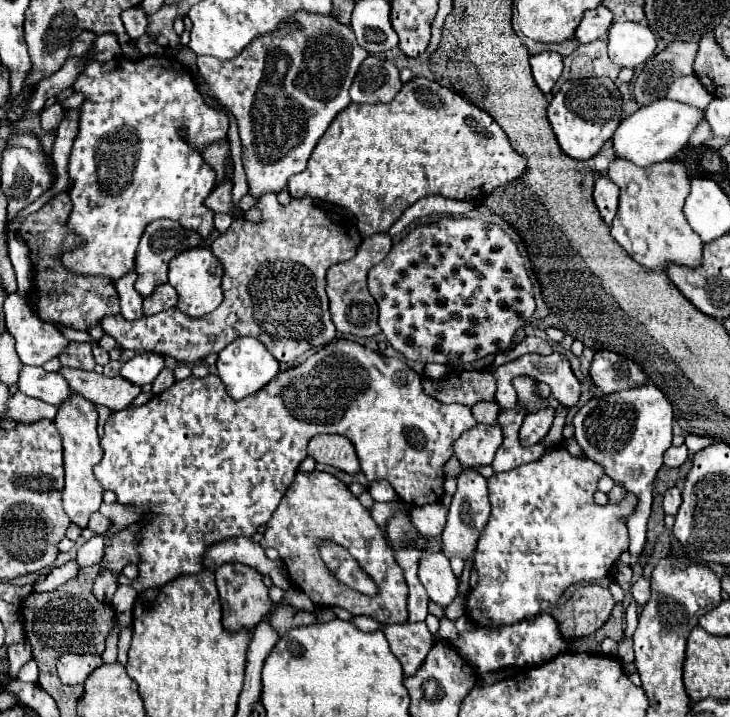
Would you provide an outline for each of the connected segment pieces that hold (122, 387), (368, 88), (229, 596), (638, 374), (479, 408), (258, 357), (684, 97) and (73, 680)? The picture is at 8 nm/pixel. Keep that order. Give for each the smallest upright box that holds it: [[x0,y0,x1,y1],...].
[[58,367,142,411],[350,55,400,103],[216,563,272,631],[590,351,646,393],[471,401,499,425],[218,337,278,399],[666,75,712,107],[56,655,100,686]]

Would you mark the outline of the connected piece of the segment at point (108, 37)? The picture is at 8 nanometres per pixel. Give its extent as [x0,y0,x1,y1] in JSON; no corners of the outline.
[92,33,122,61]

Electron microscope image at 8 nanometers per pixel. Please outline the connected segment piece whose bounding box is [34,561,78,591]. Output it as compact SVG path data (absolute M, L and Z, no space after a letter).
M68 561L68 563L60 565L60 567L54 567L54 569L48 573L48 577L46 577L44 581L34 583L34 591L52 591L52 589L64 585L66 581L74 579L77 575L78 565L76 565L74 561Z

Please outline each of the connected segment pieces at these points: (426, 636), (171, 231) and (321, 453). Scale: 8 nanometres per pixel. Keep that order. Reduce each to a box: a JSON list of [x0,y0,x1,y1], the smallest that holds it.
[[384,623,434,675],[136,219,221,297],[308,435,360,473]]

